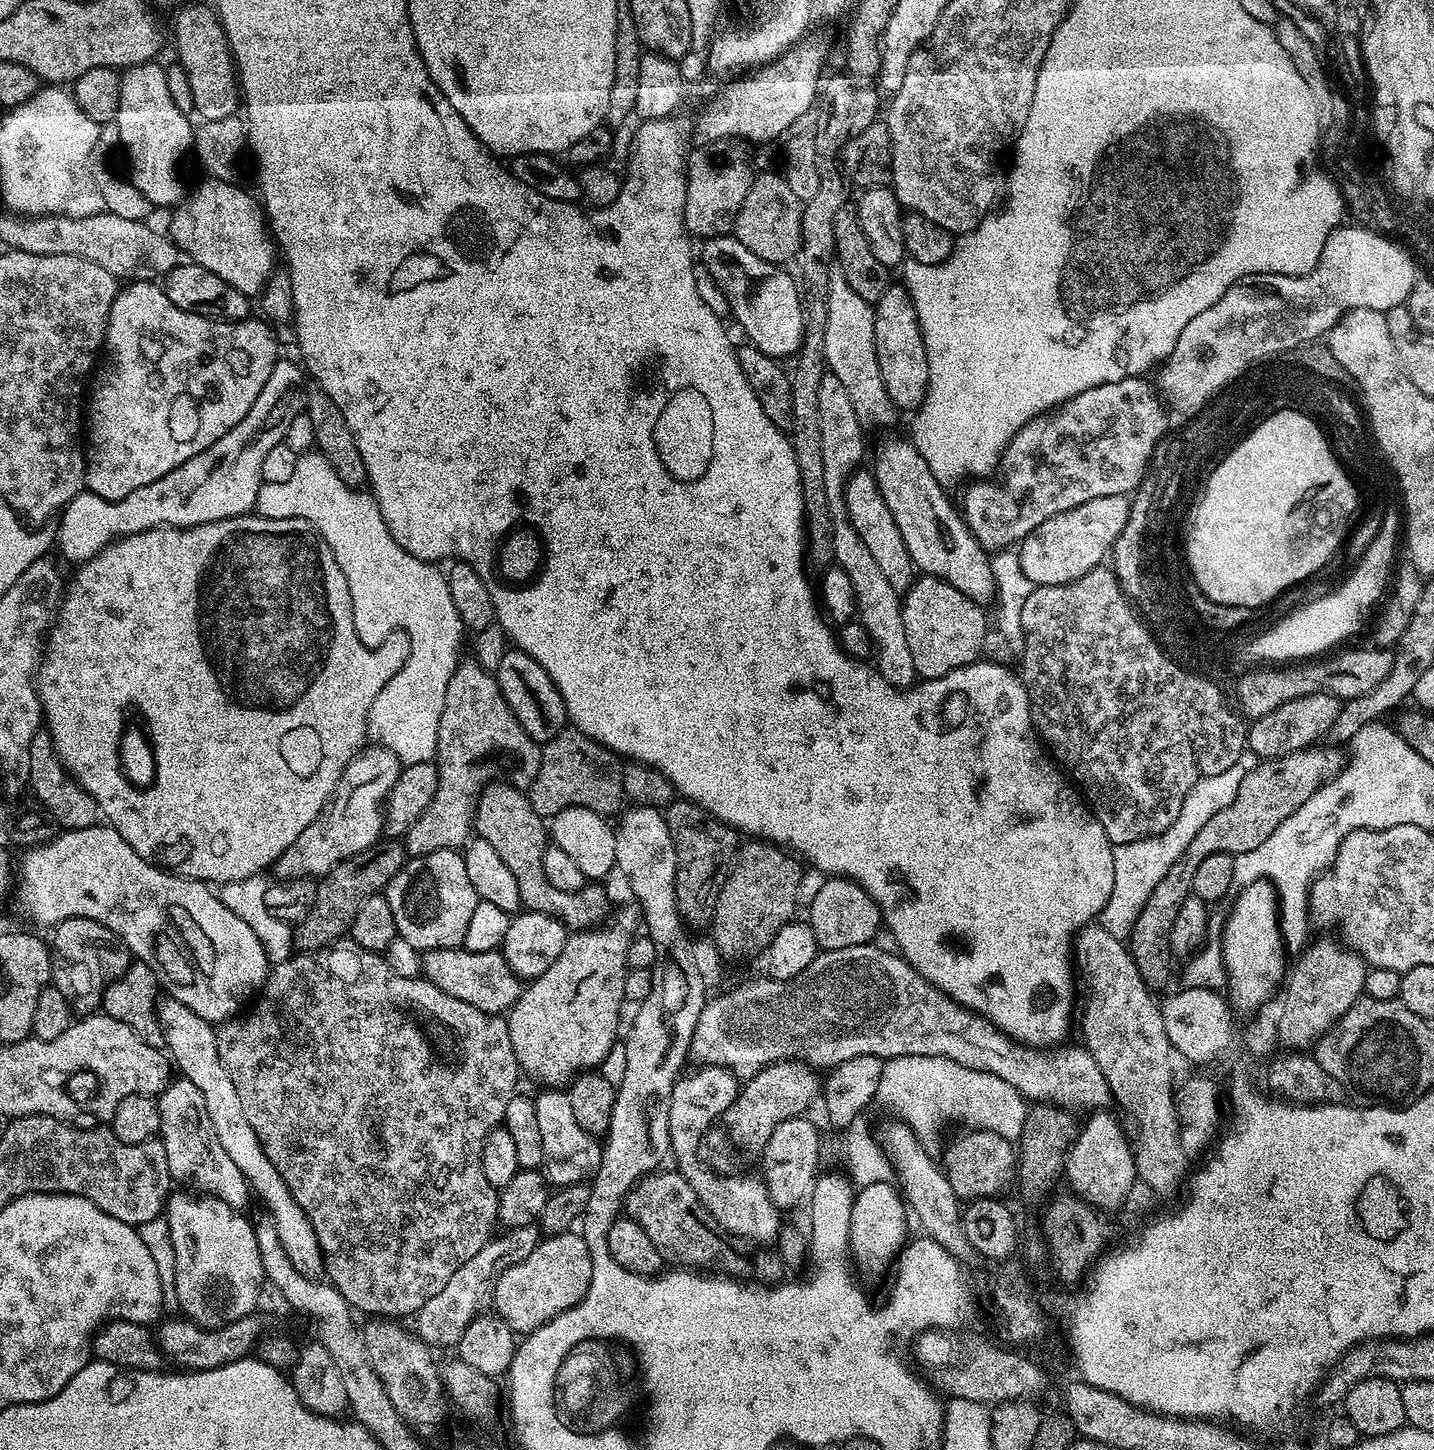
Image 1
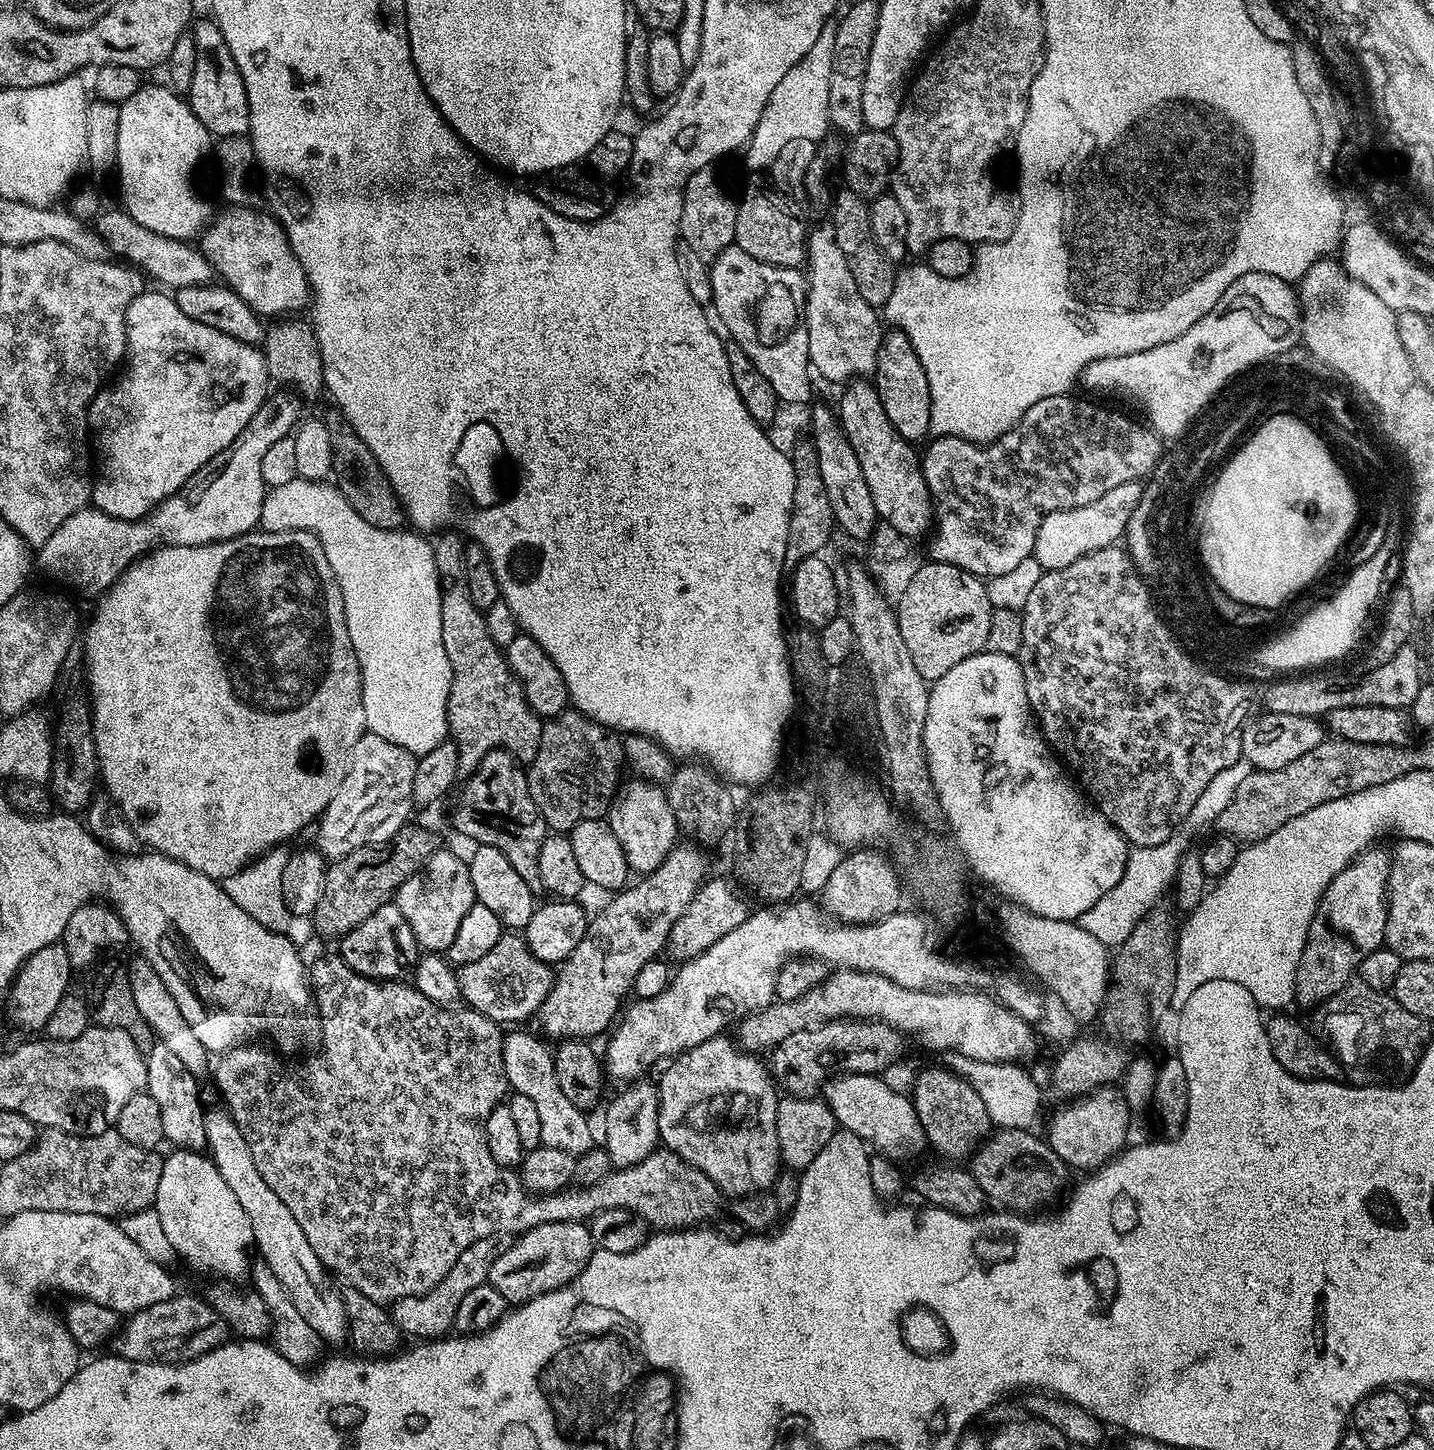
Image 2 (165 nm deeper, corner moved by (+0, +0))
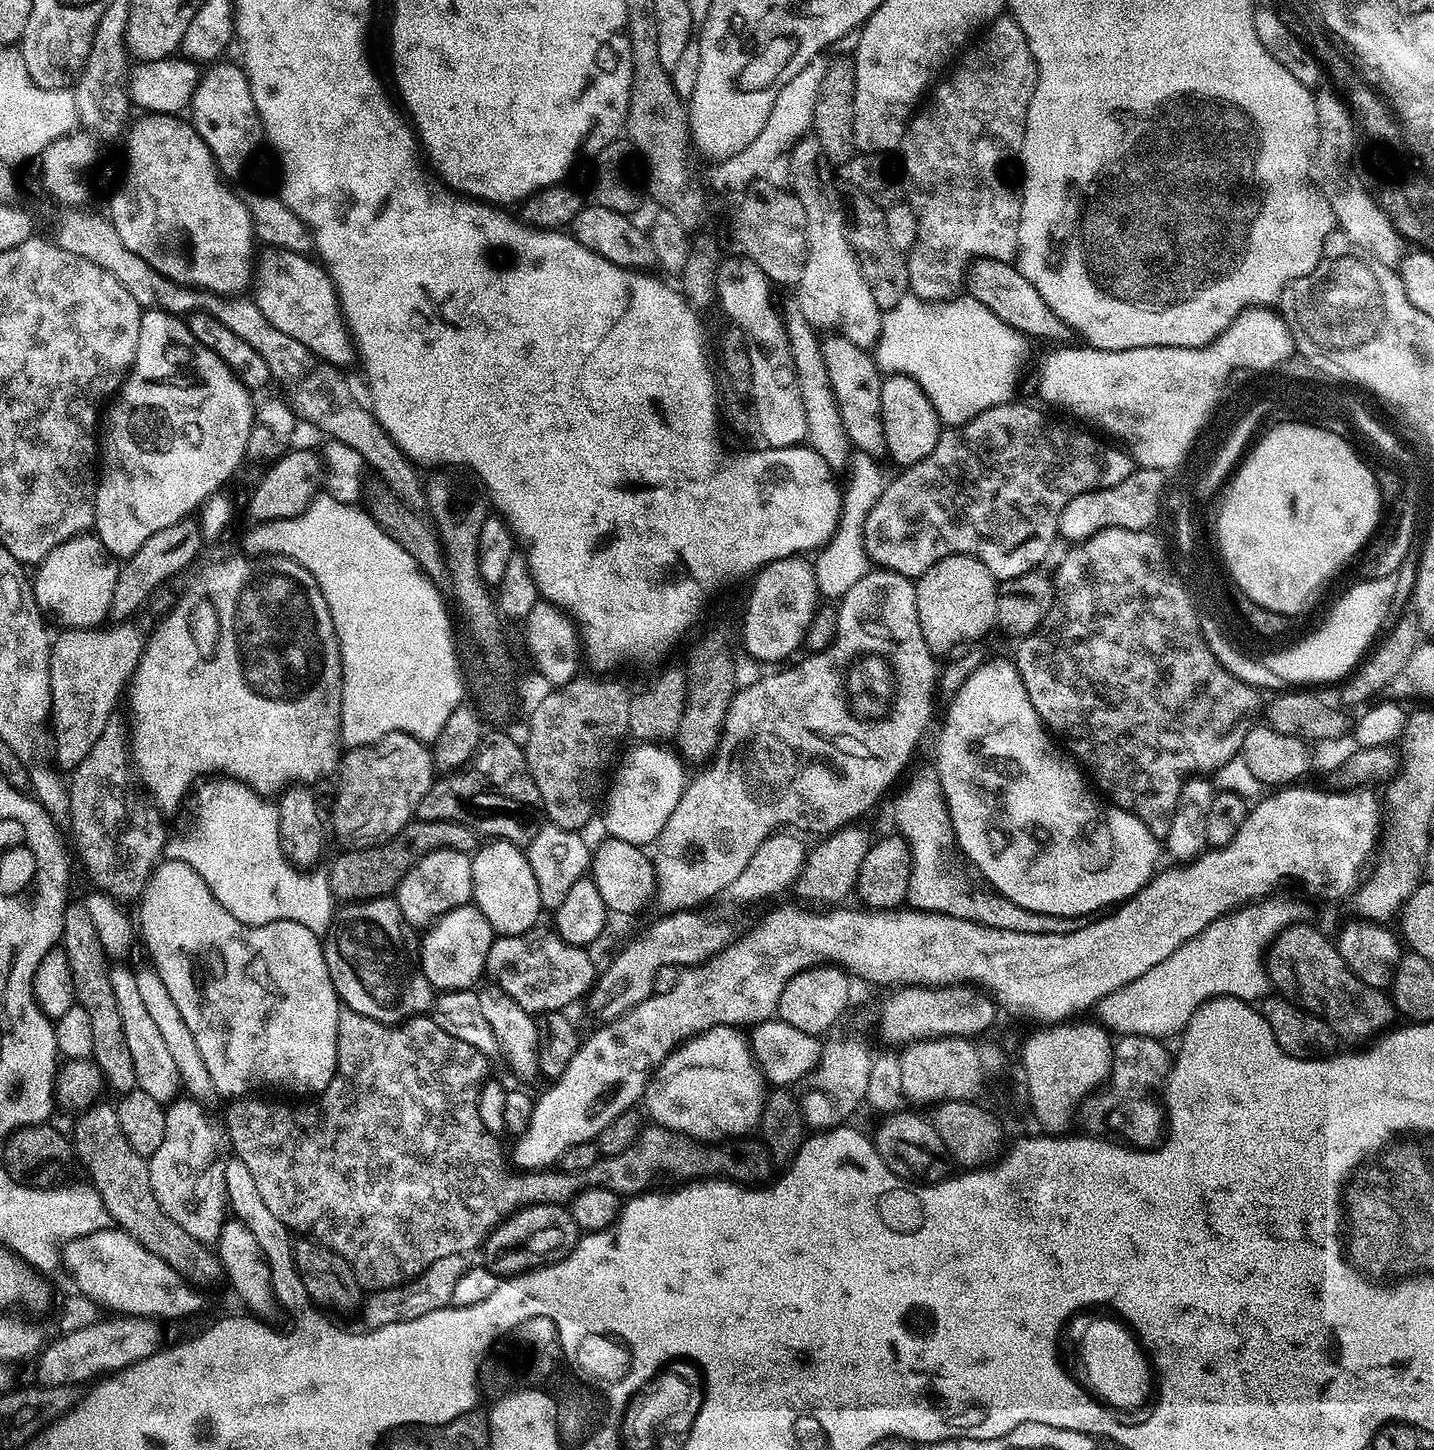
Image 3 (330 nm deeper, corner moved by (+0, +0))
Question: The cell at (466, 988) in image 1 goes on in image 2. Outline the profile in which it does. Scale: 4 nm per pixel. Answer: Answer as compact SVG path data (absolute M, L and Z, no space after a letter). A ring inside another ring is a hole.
M501 934L498 942L494 942L494 946L490 946L482 958L459 965L456 977L460 1000L468 1003L465 1005L471 1011L481 1012L504 1025L524 1020L527 1016L535 1017L539 1013L552 989L554 972L549 965L534 958L523 935Z

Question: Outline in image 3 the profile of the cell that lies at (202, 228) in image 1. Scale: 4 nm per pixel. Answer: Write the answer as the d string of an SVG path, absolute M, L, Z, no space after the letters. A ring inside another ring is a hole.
M281 248L275 250L265 251L265 256L261 255L258 260L258 265L254 270L254 302L258 306L258 310L262 310L262 314L266 319L269 320L272 325L278 330L282 330L282 334L290 334L290 338L294 338L294 342L302 342L302 346L306 346L306 350L316 359L320 359L320 362L323 362L328 366L345 366L351 360L354 360L354 341L352 338L352 333L348 331L347 324L344 323L344 311L340 309L340 300L336 296L336 285L333 284L331 278L328 277L327 271L319 263L316 264L309 258L307 255L298 253L298 252L287 252Z

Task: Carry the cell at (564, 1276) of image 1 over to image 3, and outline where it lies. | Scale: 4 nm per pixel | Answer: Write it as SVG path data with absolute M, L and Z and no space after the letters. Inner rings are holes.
M532 1204L513 1212L507 1220L500 1221L492 1229L482 1245L483 1267L489 1268L501 1278L518 1276L521 1272L531 1272L545 1264L555 1264L564 1256L569 1256L578 1239L578 1229L571 1211L559 1204Z

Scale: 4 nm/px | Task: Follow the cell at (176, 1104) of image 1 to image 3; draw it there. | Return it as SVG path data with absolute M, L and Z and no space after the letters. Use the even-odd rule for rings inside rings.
M112 966L108 969L108 977L110 986L114 990L114 1002L118 1002L118 1015L122 1017L122 1034L126 1034L126 1046L130 1050L130 1058L134 1058L136 1086L146 1094L150 1094L150 1098L154 1098L158 1103L167 1105L177 1097L176 1090L181 1089L182 1083L174 1066L174 1058L168 1053L162 1033L152 1021L142 1002L138 986L134 983L135 971L131 967L128 969Z

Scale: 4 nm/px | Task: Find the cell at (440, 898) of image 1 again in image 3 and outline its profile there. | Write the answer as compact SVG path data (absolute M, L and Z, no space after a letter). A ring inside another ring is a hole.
M438 850L426 854L406 873L394 893L405 925L427 929L450 910L472 904L472 857L458 850Z

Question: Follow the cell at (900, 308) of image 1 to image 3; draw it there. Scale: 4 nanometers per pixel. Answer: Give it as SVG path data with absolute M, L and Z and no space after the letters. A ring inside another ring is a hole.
M893 376L884 380L882 386L882 410L880 411L882 430L886 434L886 456L901 469L922 462L934 446L938 446L938 438L942 425L934 410L932 400L916 382L905 376Z

